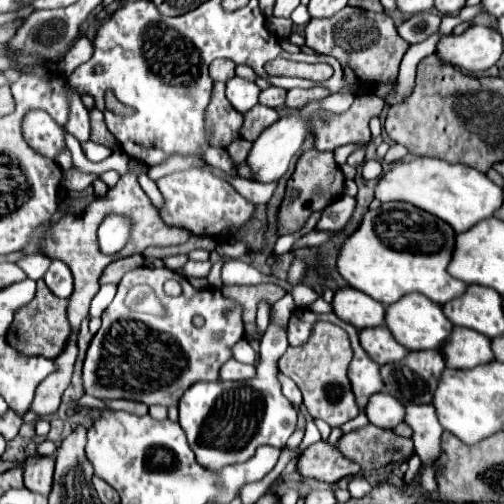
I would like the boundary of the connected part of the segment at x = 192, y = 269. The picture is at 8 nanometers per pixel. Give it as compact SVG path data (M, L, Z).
M188 261L184 265L186 277L208 277L212 263L210 261Z

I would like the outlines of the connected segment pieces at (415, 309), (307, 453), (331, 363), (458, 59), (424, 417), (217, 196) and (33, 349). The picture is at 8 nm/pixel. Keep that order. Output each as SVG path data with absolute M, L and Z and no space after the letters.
M410 293L410 297L402 297L402 301L388 305L384 325L390 329L394 339L408 351L442 349L446 337L452 333L452 323L442 313L442 307L434 305L434 301L430 301L428 297L422 297L422 293Z
M320 441L304 449L304 453L298 457L296 471L304 477L312 477L332 485L338 483L342 477L356 475L360 467L348 461L336 447Z
M318 321L306 345L286 349L286 353L278 359L278 369L294 383L298 383L304 395L304 405L314 419L322 419L330 427L340 427L358 415L358 407L354 405L354 393L346 375L350 359L352 349L346 331L332 323Z
M472 25L462 35L442 35L436 45L436 57L444 65L460 67L468 73L490 69L500 55L502 37L486 25Z
M406 405L406 417L404 423L412 429L412 441L416 447L416 453L420 455L424 463L422 473L422 485L428 491L436 489L432 463L440 455L440 437L444 433L442 425L438 423L438 417L434 413L432 405Z
M204 169L172 173L158 179L156 185L164 199L162 207L158 209L162 221L168 227L192 231L192 235L216 237L224 229L228 229L232 239L240 239L242 227L254 211L254 205L248 203L240 193L236 193L230 183L214 177L212 173L208 173Z
M36 281L36 283L38 283L36 297L30 301L30 305L24 305L24 309L18 309L18 313L14 313L14 321L6 333L6 341L24 355L58 357L70 335L70 323L66 317L68 299L60 299L52 295L52 291L46 287L44 281Z

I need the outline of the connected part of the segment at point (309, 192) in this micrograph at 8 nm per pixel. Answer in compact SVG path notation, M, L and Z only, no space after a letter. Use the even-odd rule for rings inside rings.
M316 149L304 151L298 157L298 163L296 163L292 177L288 179L286 193L284 193L282 205L278 209L278 233L288 235L288 233L300 231L314 211L322 211L326 205L334 203L342 195L344 195L344 173L336 165L334 155L322 153Z

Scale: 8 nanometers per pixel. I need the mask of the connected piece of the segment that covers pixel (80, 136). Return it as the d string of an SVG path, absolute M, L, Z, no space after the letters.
M68 85L66 93L70 93L70 117L66 123L66 129L78 139L78 141L88 141L90 135L90 121L88 121L88 109L80 101L80 95Z

